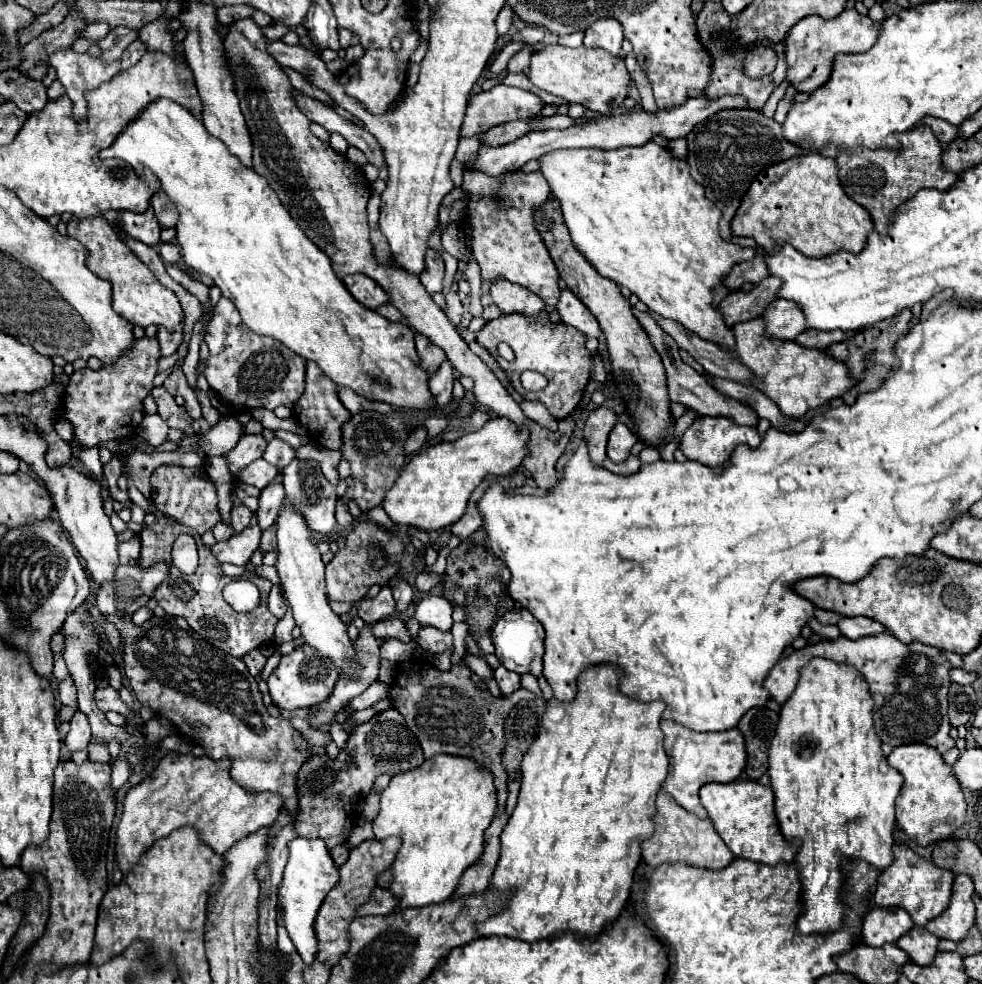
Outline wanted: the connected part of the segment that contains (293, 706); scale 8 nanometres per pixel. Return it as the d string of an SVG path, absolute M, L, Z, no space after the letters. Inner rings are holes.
M303 644L297 650L293 650L291 654L285 654L281 658L279 666L267 678L267 686L269 686L269 694L271 694L275 706L279 706L283 710L297 710L297 708L309 708L313 704L327 700L329 694L333 692L337 678L339 678L337 666L329 658L319 656L319 652L315 648Z

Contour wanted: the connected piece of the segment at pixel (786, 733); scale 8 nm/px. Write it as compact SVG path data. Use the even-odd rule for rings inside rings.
M813 658L807 666L801 668L801 678L799 684L795 688L795 692L785 700L785 704L779 710L779 722L775 728L775 736L771 740L769 746L769 778L771 778L771 788L775 792L775 814L779 818L779 826L785 838L793 840L799 838L803 844L795 856L797 868L799 868L799 876L801 876L801 884L803 884L803 904L805 904L805 914L799 918L797 922L797 930L801 934L827 934L831 930L841 928L843 924L843 914L845 914L845 906L839 902L841 900L841 890L843 890L843 872L841 872L841 858L855 858L855 860L867 860L869 864L873 864L875 868L879 866L879 870L885 870L891 862L893 862L893 828L895 828L895 798L899 796L899 790L903 786L903 776L887 764L887 758L883 756L881 750L881 738L877 736L875 728L873 728L873 698L871 692L863 680L863 676L847 664L837 664L833 660L827 658Z

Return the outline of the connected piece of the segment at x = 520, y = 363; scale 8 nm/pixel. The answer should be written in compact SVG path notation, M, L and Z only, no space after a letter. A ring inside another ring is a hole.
M543 310L539 316L523 316L523 314L501 314L499 318L487 322L479 332L477 332L477 342L489 350L489 354L499 362L499 366L505 370L507 378L511 380L513 388L525 398L525 400L537 400L543 402L547 406L547 410L557 418L565 418L569 416L577 404L581 402L581 396L585 392L585 386L591 378L591 352L585 348L585 340L587 336L583 332L579 332L573 326L567 326L563 322L553 324L549 320L549 314ZM521 326L525 326L525 336L521 334ZM499 342L505 342L511 346L511 350L515 352L515 360L505 360L499 356L497 346ZM525 370L535 370L539 374L543 374L549 384L545 390L541 392L527 392L521 382L519 376Z

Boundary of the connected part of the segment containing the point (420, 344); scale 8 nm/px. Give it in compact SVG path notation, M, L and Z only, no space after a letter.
M415 334L415 346L417 346L417 354L421 358L421 366L427 368L429 374L433 374L439 368L439 364L443 360L447 360L445 352L439 346L431 344L427 338L423 338L423 334Z

